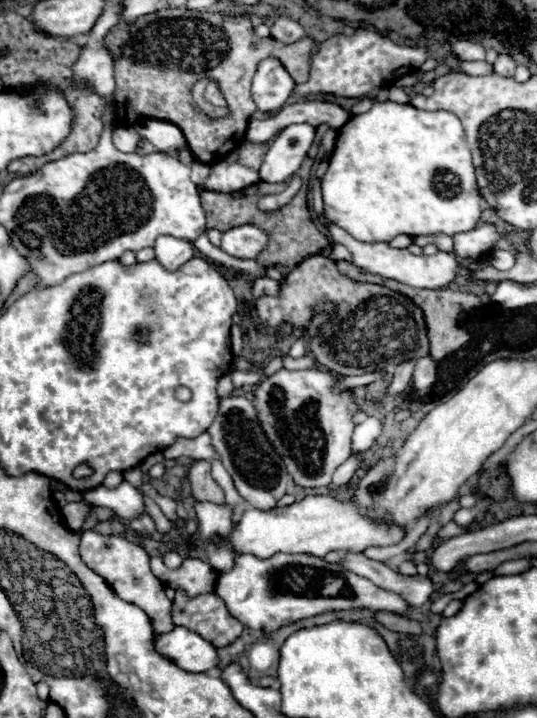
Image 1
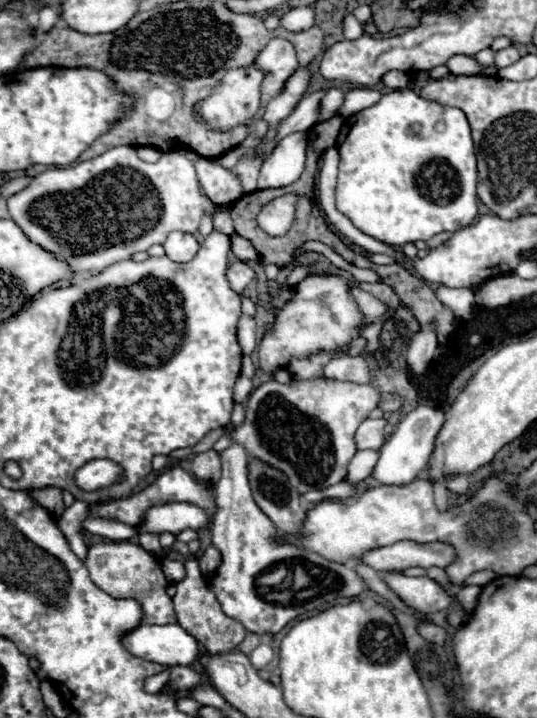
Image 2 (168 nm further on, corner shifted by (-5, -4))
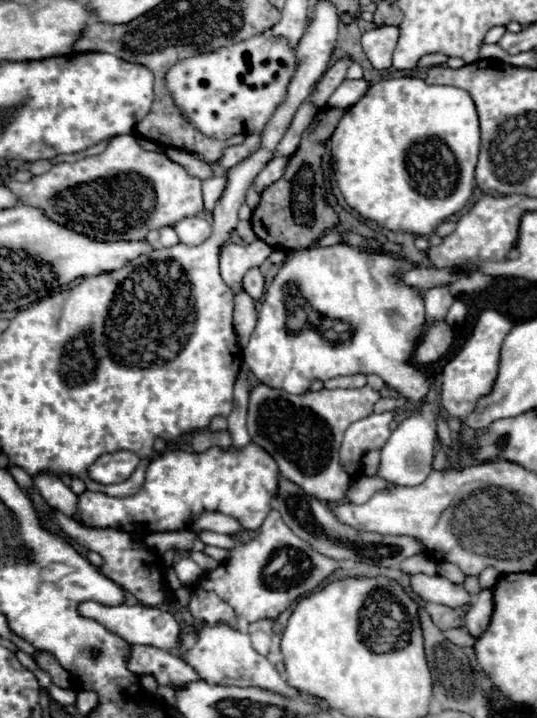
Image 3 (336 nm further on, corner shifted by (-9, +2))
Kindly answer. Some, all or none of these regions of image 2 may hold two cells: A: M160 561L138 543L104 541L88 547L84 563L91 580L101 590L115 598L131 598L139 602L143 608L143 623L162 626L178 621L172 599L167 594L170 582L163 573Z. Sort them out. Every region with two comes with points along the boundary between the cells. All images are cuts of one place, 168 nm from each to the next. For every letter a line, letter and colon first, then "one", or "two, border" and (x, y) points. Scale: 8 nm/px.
A: one

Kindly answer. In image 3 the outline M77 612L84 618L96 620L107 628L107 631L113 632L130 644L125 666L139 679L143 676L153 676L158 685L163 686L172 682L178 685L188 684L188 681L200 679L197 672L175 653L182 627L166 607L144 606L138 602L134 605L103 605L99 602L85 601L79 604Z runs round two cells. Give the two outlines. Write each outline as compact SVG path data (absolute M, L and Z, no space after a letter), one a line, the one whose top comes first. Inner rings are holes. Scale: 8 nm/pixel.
M85 601L79 604L77 612L84 618L96 620L107 628L107 631L120 636L130 645L155 646L155 648L160 648L167 652L175 652L179 641L180 629L182 628L166 607L144 606L138 602L134 605L129 605L129 603L103 605L99 604L99 602Z
M142 644L130 645L126 668L136 674L139 679L143 676L153 676L158 685L175 683L188 684L188 681L199 680L199 675L175 652L167 652L155 646Z

